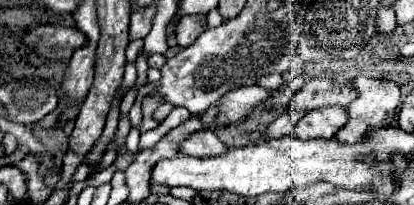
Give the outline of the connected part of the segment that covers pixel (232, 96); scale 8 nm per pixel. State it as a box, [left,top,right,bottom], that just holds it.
[216,87,270,125]

